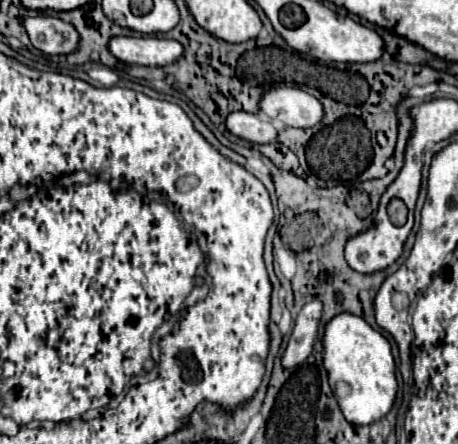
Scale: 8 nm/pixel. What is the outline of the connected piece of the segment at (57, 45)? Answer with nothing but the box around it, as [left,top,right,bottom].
[24,18,80,54]

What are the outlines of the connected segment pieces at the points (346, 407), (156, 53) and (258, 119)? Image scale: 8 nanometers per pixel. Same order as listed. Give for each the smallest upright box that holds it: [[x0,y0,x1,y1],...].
[[324,314,396,426],[110,36,184,66],[226,112,276,144]]

